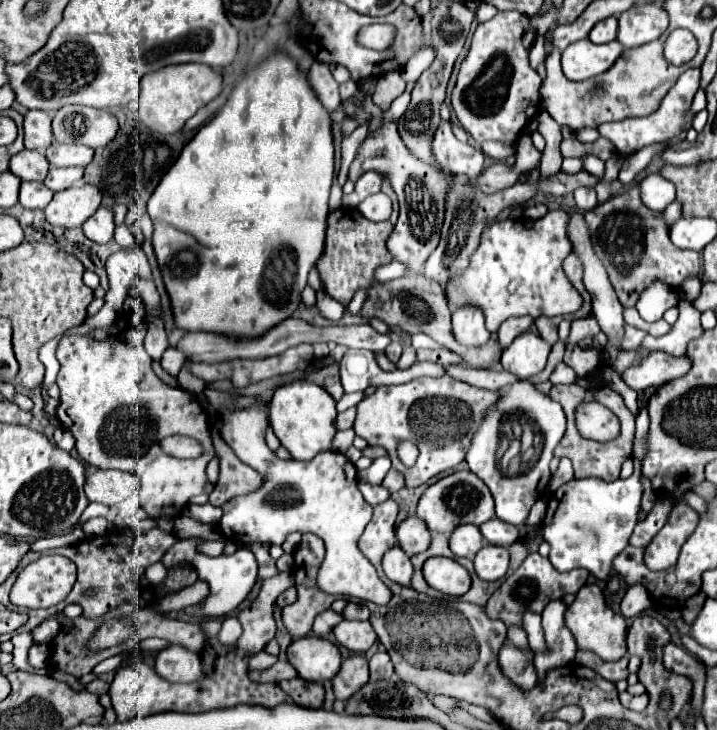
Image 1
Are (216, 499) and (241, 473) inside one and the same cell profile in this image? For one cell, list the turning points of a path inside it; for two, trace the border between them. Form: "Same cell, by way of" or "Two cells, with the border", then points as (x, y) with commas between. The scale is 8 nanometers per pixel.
Same cell, by way of (235, 489)

